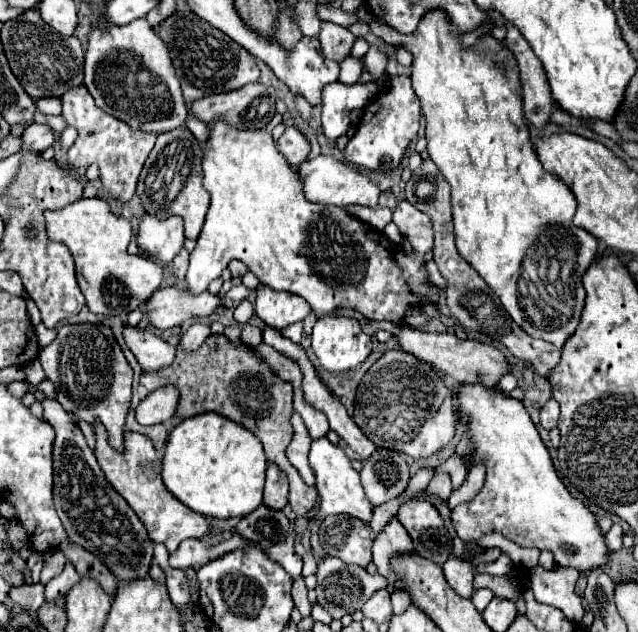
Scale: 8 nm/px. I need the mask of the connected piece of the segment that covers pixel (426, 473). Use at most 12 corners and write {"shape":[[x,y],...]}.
{"shape":[[431,467],[421,468],[410,478],[399,498],[409,499],[426,489],[433,473]]}

